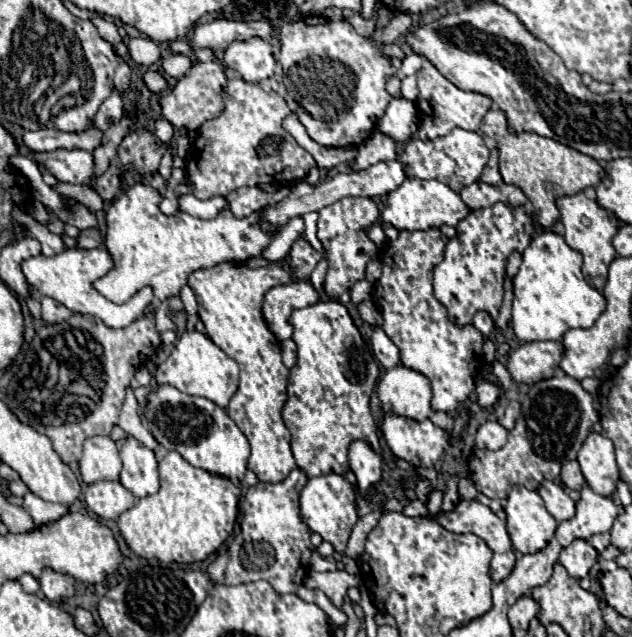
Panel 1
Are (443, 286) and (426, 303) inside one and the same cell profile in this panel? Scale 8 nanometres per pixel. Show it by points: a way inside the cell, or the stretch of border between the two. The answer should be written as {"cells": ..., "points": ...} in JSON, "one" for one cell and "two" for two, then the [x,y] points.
{"cells":"two","points":[[443,259],[433,269],[433,293],[436,300],[439,300],[440,304],[443,304],[444,308],[446,308],[448,318],[450,319]]}

